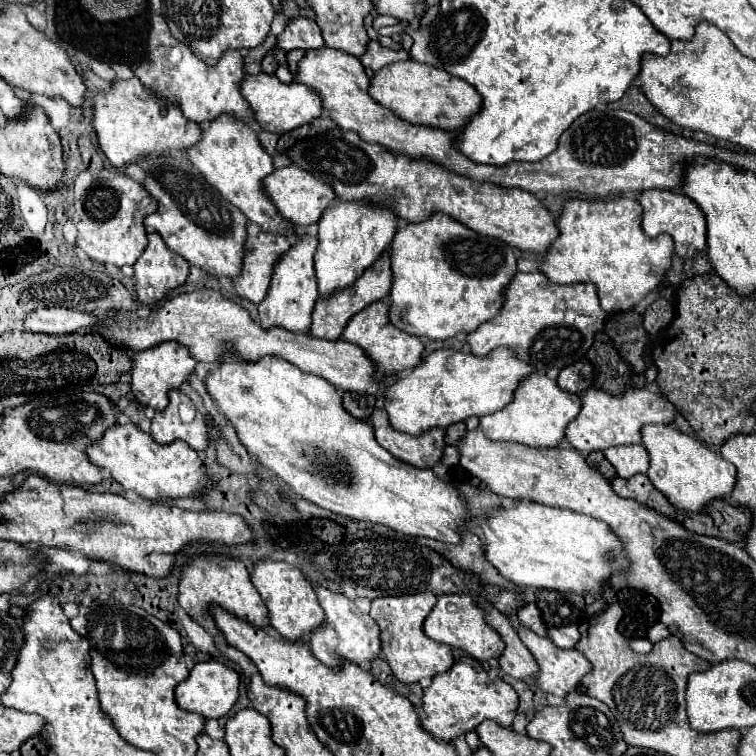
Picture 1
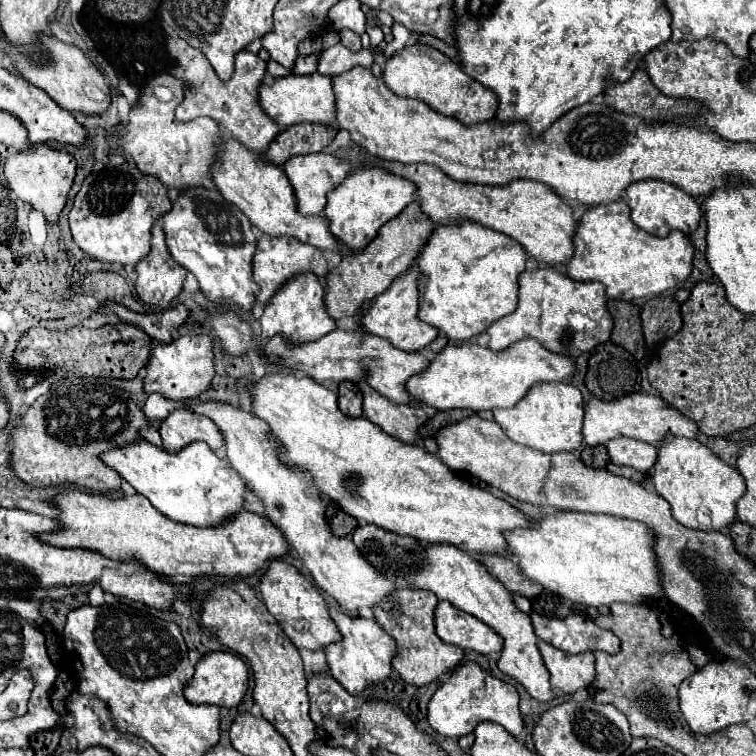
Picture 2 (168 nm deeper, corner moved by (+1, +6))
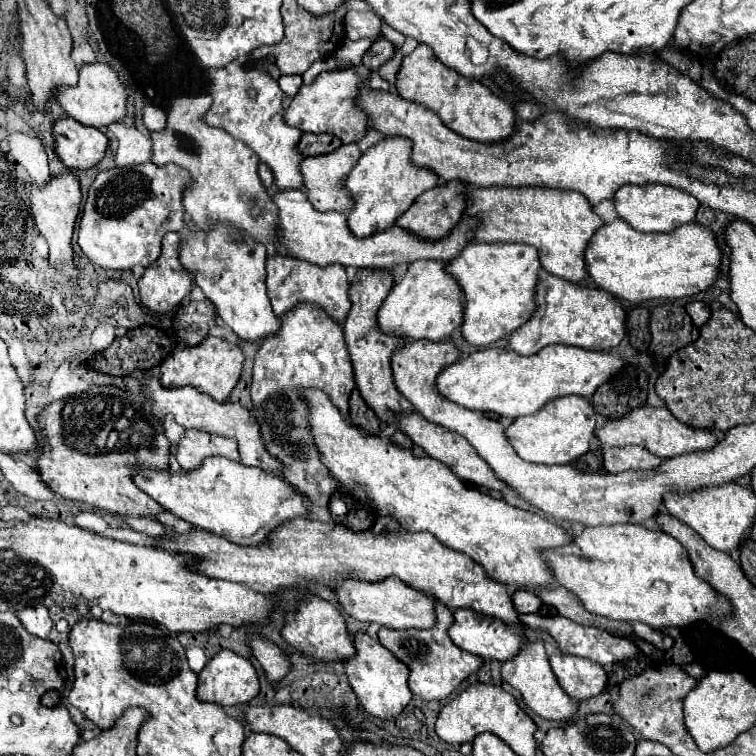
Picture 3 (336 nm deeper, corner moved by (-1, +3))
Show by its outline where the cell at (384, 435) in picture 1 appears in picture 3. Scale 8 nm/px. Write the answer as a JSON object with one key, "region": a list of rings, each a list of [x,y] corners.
{"region":[[[371,268],[357,270],[355,278],[351,280],[351,288],[349,288],[349,298],[351,298],[353,306],[343,324],[345,342],[349,348],[351,360],[353,360],[357,388],[361,392],[363,400],[377,412],[377,416],[389,424],[393,422],[393,414],[413,410],[413,406],[407,402],[407,398],[403,398],[399,394],[399,390],[395,388],[393,374],[391,374],[393,352],[399,350],[399,346],[413,342],[413,340],[401,338],[401,336],[389,336],[389,334],[381,332],[381,328],[377,324],[377,312],[379,312],[383,300],[387,298],[391,286],[393,286],[393,274],[389,270],[371,270]]]}

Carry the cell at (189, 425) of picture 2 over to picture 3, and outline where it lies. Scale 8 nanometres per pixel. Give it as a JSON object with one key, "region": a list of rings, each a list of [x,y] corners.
{"region":[[[187,430],[185,438],[177,446],[177,462],[183,470],[197,470],[203,458],[209,456],[225,456],[229,460],[239,460],[237,442],[233,438],[201,432],[201,430]]]}

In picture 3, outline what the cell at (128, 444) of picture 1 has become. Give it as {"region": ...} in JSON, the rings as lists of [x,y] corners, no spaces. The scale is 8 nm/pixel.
{"region":[[[219,456],[205,458],[201,468],[193,472],[181,470],[179,474],[173,474],[171,470],[139,470],[139,474],[135,474],[135,484],[171,514],[243,546],[259,546],[285,522],[297,516],[311,516],[305,494],[297,492],[281,476]]]}

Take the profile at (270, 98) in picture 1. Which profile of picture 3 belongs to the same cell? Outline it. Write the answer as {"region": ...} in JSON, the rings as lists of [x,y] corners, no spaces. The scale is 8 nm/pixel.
{"region":[[[355,68],[339,70],[339,72],[321,72],[311,86],[301,86],[299,94],[291,100],[285,110],[285,120],[289,126],[297,126],[303,132],[329,132],[341,138],[343,144],[359,142],[369,126],[369,118],[357,108],[357,96],[365,86],[365,78],[357,74]]]}

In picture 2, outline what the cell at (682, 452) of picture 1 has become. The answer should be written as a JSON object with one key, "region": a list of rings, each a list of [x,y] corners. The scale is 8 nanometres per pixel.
{"region":[[[665,437],[653,467],[653,487],[669,501],[673,517],[681,525],[703,531],[727,531],[735,519],[737,499],[745,493],[745,481],[737,469],[729,467],[707,445],[687,437]]]}

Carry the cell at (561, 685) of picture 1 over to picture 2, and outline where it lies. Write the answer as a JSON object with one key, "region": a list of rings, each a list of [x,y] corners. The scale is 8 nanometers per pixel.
{"region":[[[539,641],[539,651],[543,655],[547,671],[551,673],[551,687],[563,693],[573,693],[581,687],[591,685],[595,677],[595,655],[591,651],[569,655],[545,641]]]}

